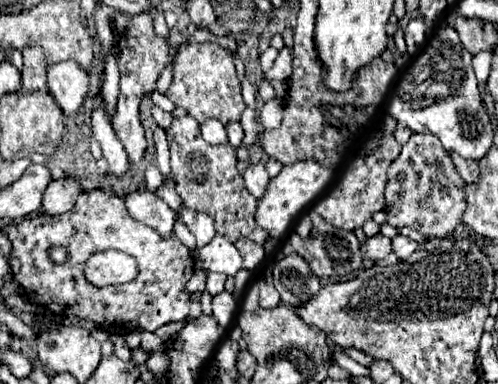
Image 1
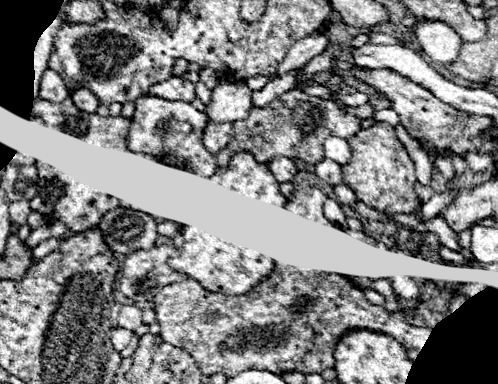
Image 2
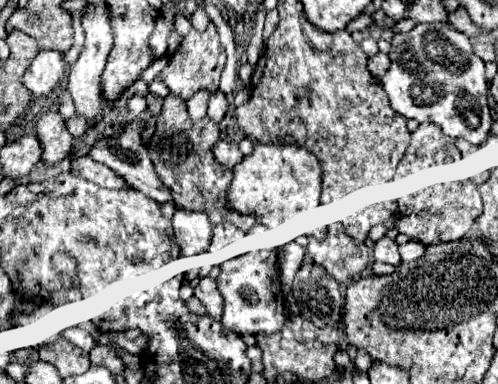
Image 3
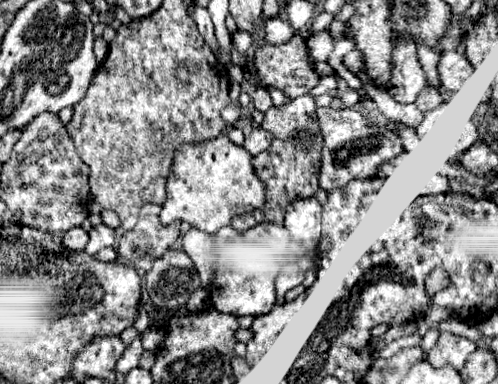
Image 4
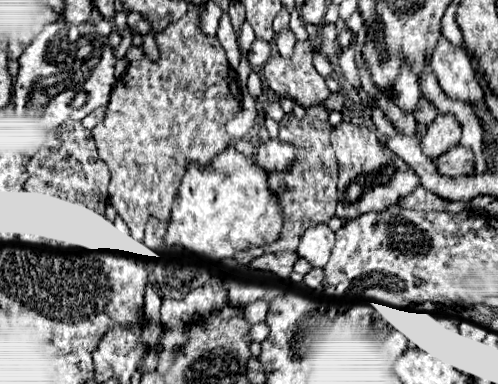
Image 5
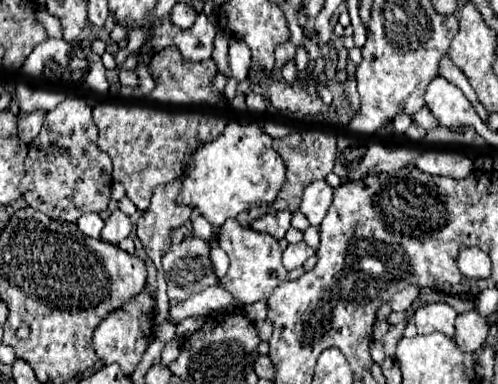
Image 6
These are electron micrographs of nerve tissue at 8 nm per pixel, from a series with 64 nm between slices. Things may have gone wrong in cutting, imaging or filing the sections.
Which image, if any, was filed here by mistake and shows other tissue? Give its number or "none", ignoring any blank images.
none

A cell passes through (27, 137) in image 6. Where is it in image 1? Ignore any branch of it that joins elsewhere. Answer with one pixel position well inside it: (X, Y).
(469, 171)

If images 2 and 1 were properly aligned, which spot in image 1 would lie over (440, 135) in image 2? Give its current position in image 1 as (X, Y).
(149, 44)

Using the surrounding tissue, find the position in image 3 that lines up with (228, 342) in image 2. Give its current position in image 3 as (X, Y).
(374, 142)

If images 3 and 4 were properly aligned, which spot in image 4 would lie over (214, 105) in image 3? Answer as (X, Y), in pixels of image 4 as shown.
(265, 103)

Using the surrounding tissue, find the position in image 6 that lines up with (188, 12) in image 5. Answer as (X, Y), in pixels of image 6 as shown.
(179, 35)

